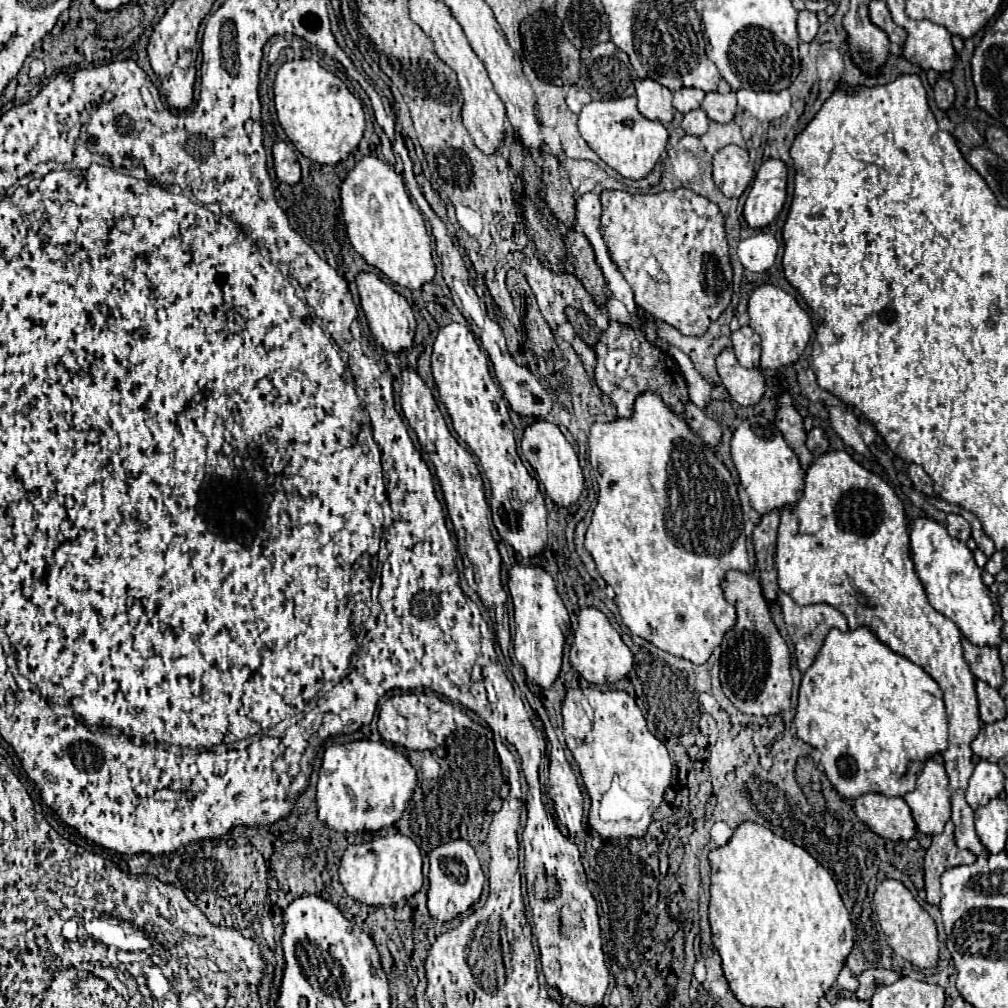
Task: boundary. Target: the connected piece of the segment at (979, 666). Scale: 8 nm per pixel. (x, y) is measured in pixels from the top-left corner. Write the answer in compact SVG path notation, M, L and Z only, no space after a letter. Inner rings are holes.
M962 638L962 646L964 646L964 658L972 674L988 682L992 688L1000 688L1002 686L1002 664L998 658L998 650L992 646L974 646L966 638Z

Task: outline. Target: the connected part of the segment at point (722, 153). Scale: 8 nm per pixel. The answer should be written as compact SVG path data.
M730 144L714 154L714 184L724 196L740 198L752 182L752 176L754 166L744 148Z

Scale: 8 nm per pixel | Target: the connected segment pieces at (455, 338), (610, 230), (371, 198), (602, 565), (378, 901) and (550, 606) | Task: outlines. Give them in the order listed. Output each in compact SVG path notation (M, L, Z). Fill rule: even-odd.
M452 322L440 328L432 352L432 374L456 434L470 446L472 454L480 460L486 478L490 480L490 510L498 534L522 558L534 558L542 554L548 542L548 514L544 496L538 490L538 482L528 474L516 452L516 440L512 434L514 424L508 414L508 404L504 402L502 392L496 388L486 364L486 356L468 326Z
M688 188L664 190L658 194L630 194L610 190L600 194L602 218L600 234L608 246L612 262L634 292L636 304L656 320L668 322L686 336L702 336L708 326L728 308L732 296L732 268L720 208Z
M372 156L362 158L342 182L340 196L346 234L356 254L402 288L418 290L434 278L432 244L422 212L410 202L402 176L394 172L394 166Z
M652 390L638 396L630 418L594 424L588 446L590 462L598 466L598 504L584 548L592 554L600 576L614 588L622 622L632 634L642 636L660 650L694 664L704 664L712 650L722 644L724 634L736 624L736 610L722 592L726 572L752 572L742 506L732 474L686 420Z
M402 834L374 838L364 844L352 844L346 848L340 862L340 882L346 894L360 904L378 908L402 908L406 900L422 888L424 882L420 848L414 844L414 840Z
M514 564L510 568L508 588L510 588L512 602L514 602L514 622L516 622L514 654L516 654L516 660L524 668L526 678L546 690L556 682L556 678L560 674L566 632L570 628L568 610L556 592L552 576L548 572L544 572L540 566Z

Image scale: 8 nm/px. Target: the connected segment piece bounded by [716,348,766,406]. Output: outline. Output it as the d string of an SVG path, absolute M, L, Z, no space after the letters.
M726 348L716 358L716 368L722 378L722 384L730 396L742 406L756 406L766 390L766 380L758 368L744 368L732 348Z

